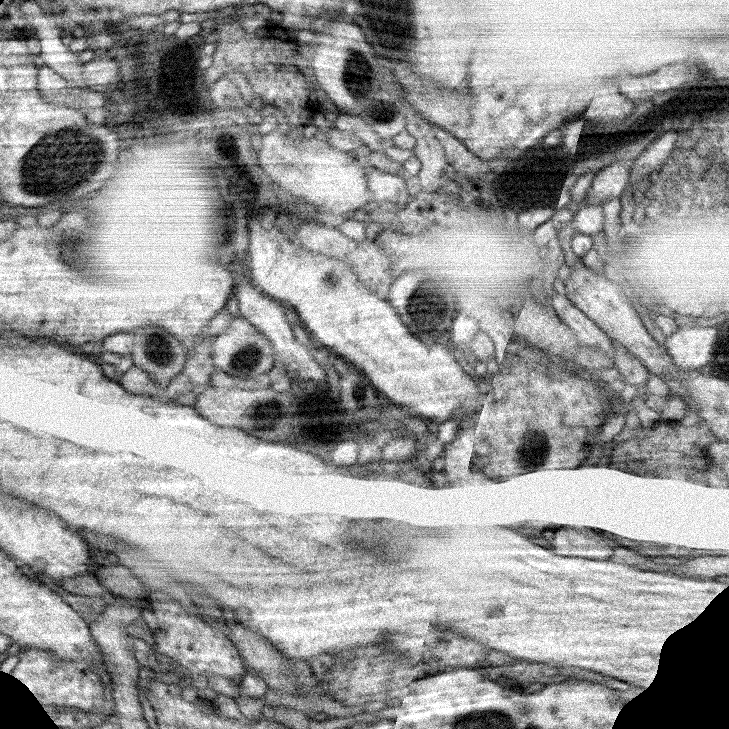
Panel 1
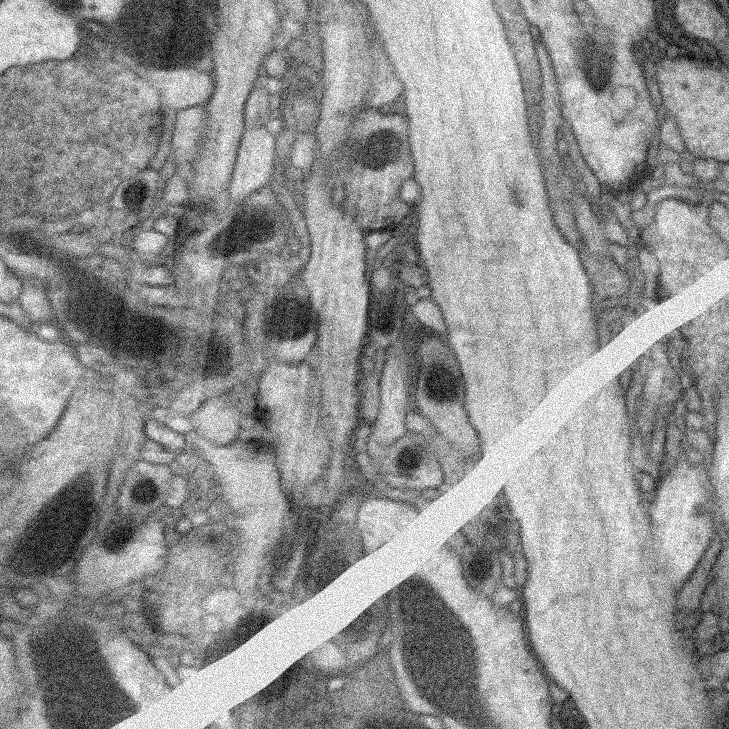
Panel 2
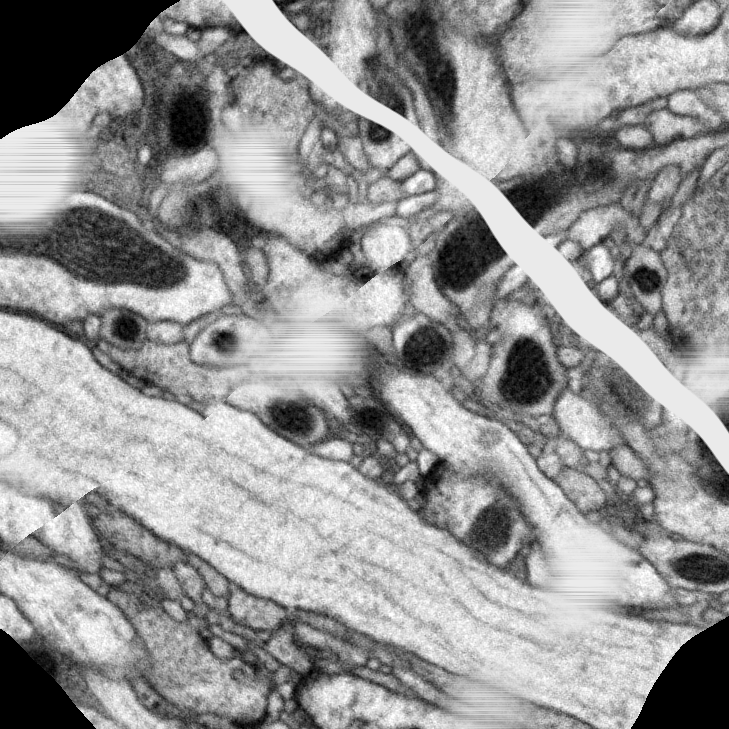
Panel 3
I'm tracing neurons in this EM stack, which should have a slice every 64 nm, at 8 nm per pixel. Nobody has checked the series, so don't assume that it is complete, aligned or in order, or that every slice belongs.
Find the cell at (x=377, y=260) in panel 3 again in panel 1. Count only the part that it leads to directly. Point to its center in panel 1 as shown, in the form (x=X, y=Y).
(x=386, y=187)

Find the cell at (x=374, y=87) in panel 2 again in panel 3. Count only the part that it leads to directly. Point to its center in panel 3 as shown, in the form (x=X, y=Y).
(x=538, y=576)

